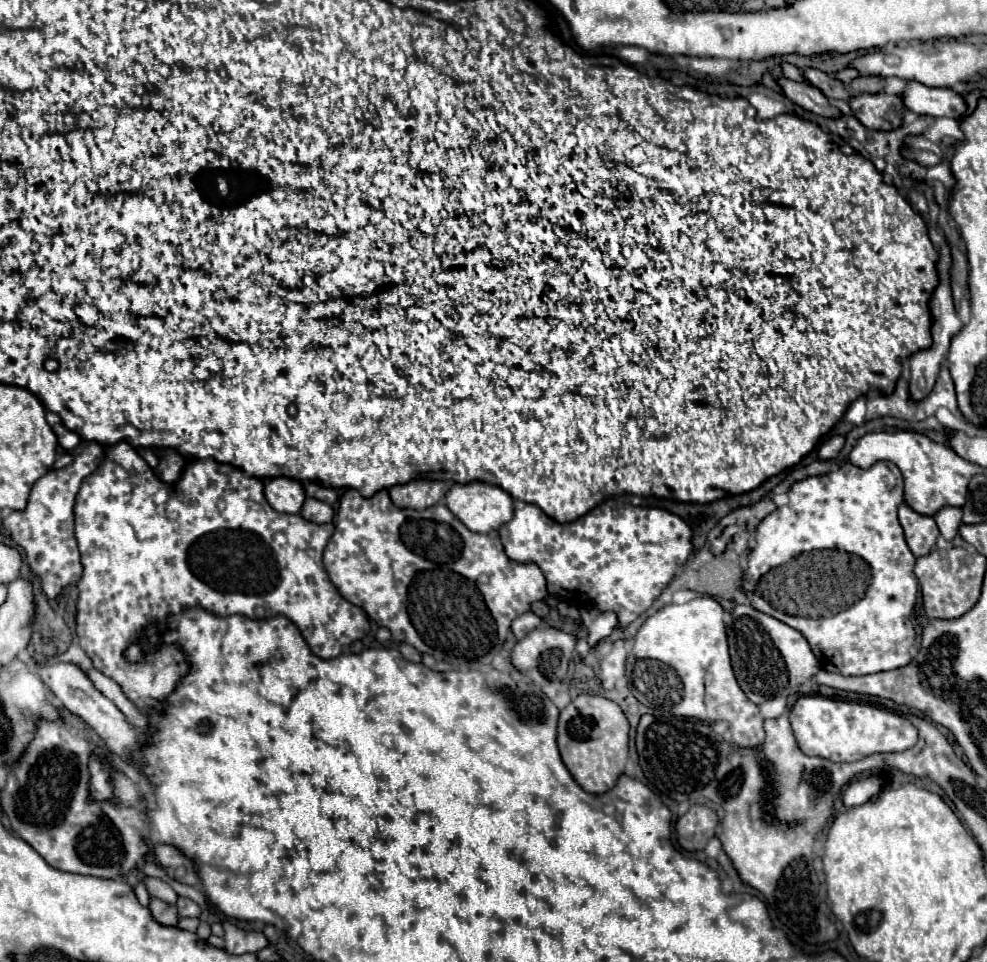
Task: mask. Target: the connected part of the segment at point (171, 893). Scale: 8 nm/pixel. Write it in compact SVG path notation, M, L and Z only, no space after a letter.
M145 878L143 884L147 886L147 890L149 890L155 898L161 898L161 900L165 900L165 902L169 902L169 904L175 904L177 898L179 898L177 892L175 892L167 882L163 882L163 880L157 880L157 878Z

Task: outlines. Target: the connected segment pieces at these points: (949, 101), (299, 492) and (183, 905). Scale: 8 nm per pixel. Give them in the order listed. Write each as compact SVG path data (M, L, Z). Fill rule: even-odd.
M909 82L903 92L905 106L915 114L927 114L927 116L949 116L955 120L961 120L967 112L967 104L961 94L957 94L951 88L929 88L921 86L919 82Z
M273 478L265 484L265 498L277 512L299 514L307 496L301 482L293 478Z
M179 898L177 908L181 916L201 916L201 908L191 898Z

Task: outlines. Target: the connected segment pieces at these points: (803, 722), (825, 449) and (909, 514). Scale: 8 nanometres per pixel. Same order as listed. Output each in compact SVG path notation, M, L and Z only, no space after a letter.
M801 696L791 710L791 728L799 748L809 756L823 756L833 762L855 762L875 752L903 752L917 742L917 728L887 710L831 700L825 696Z
M835 434L835 436L831 436L827 442L821 444L821 448L819 448L819 458L821 458L821 460L833 460L833 458L841 452L843 446L845 446L845 436Z
M901 504L899 506L899 522L905 530L905 538L907 538L911 552L917 558L927 556L939 538L939 528L937 528L935 520L931 516L917 514L907 504Z

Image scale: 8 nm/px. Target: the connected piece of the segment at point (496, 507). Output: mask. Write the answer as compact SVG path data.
M471 482L465 486L455 484L445 496L445 504L477 534L497 530L513 518L513 498L505 490L485 482Z

